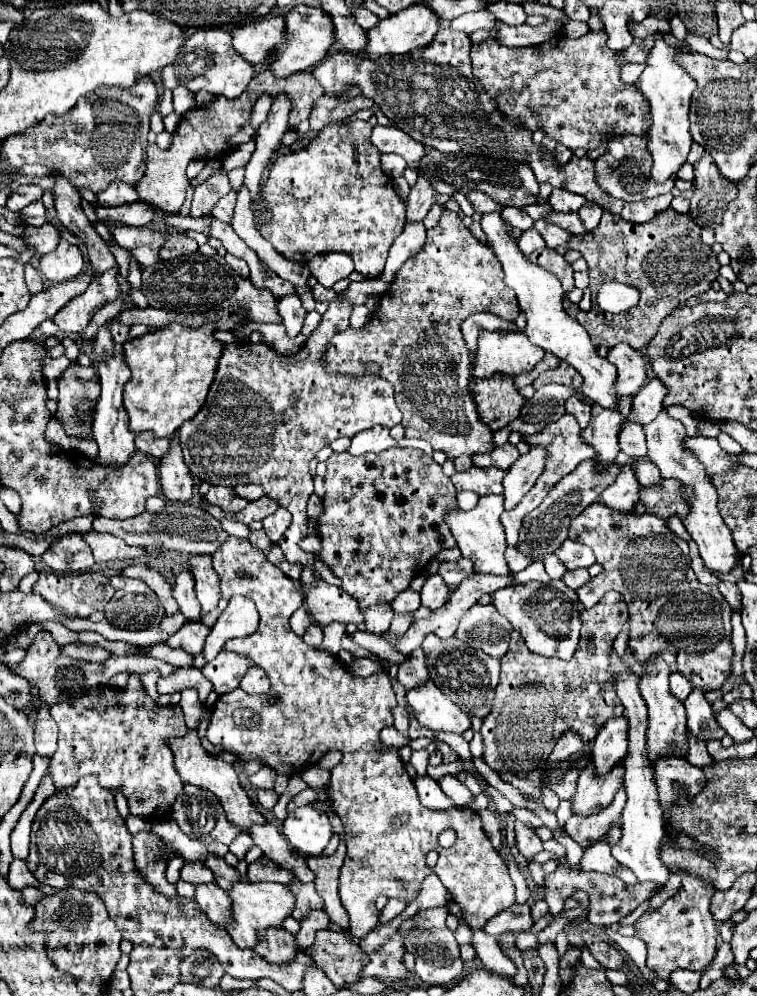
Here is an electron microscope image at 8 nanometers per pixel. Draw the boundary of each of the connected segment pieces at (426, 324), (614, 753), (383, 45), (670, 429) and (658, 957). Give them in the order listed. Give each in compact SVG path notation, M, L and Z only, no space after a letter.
M444 211L438 225L428 229L424 249L400 267L390 289L382 295L376 311L370 315L370 321L362 329L346 329L334 335L326 347L322 365L328 373L364 377L366 365L376 363L380 367L380 377L390 381L396 389L396 403L404 415L402 425L406 429L406 437L426 439L434 449L446 451L450 459L492 451L492 431L482 425L468 387L468 383L474 381L474 375L470 373L474 367L474 353L466 349L466 341L460 331L462 321L480 311L490 311L508 321L514 321L520 313L514 291L502 281L502 265L498 265L494 251L470 233L456 213Z
M624 715L614 717L614 721L606 721L606 725L600 729L592 745L592 761L600 777L606 775L626 755L628 749L626 737L628 737L628 721Z
M410 5L410 9L392 13L386 19L382 19L374 29L370 29L366 49L356 55L358 57L384 57L384 55L410 53L418 47L428 45L432 41L432 37L436 35L436 31L438 31L438 17L424 5Z
M662 411L652 423L644 425L646 431L646 441L648 441L648 457L658 465L660 475L664 479L678 479L680 483L686 485L686 493L688 493L688 501L692 505L692 513L684 519L684 525L688 529L688 533L692 535L692 539L698 543L700 547L700 557L706 565L706 569L714 575L714 573L730 573L734 567L740 565L740 557L738 557L738 549L732 541L732 533L730 529L724 525L718 507L716 507L716 489L710 483L710 477L704 473L702 463L698 463L692 455L686 455L682 449L682 441L686 437L686 429L680 421L672 419L668 415L668 411Z
M682 873L682 885L678 893L656 911L646 911L638 921L638 937L648 947L648 967L658 975L666 975L666 969L690 969L704 973L716 955L718 925L710 913L710 897L714 895L714 883L704 877Z

